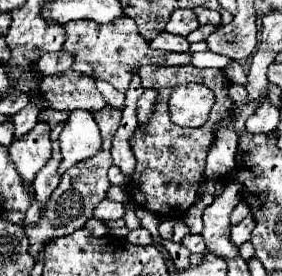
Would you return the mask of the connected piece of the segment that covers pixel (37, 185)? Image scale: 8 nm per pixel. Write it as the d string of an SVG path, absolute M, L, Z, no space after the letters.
M54 127L52 133L50 133L50 139L52 139L52 157L50 161L44 165L44 169L40 169L40 173L36 175L34 179L34 193L36 193L36 203L38 207L44 211L46 205L48 205L48 199L50 199L50 193L56 189L58 181L60 181L60 173L58 173L58 167L60 167L60 143L58 143L58 135L60 135L62 127Z

